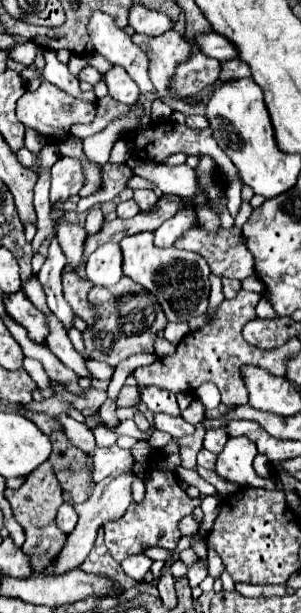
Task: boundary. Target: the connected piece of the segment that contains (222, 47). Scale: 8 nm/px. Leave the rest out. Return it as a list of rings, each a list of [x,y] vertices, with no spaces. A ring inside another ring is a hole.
[[[208,32],[208,34],[198,34],[194,36],[194,44],[200,48],[202,54],[210,56],[210,58],[216,58],[216,60],[230,60],[230,58],[236,58],[236,50],[234,50],[234,44],[228,42],[226,38],[222,38],[220,34],[216,32]]]

